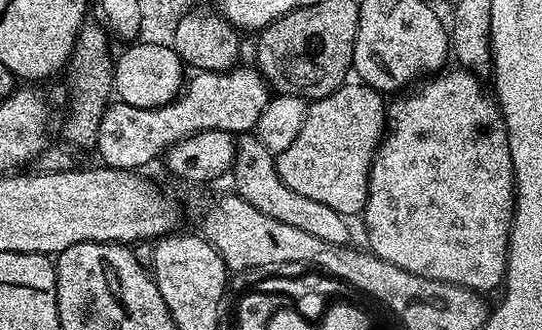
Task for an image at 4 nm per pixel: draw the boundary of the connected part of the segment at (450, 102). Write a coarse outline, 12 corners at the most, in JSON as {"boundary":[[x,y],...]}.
{"boundary":[[471,69],[387,106],[368,249],[502,285],[515,183]]}

